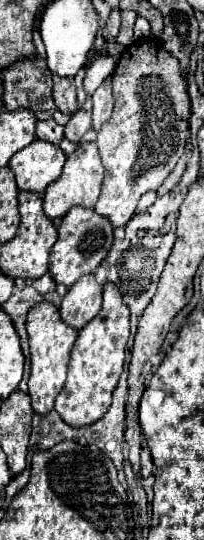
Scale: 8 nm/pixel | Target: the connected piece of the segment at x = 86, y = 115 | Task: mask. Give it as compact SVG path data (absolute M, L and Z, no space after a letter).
M87 96L85 104L81 106L81 110L79 110L77 114L73 114L71 120L69 120L67 126L65 126L65 138L67 138L67 140L79 144L81 138L83 138L83 134L91 128L91 106L93 106L93 102L91 102L91 98Z

